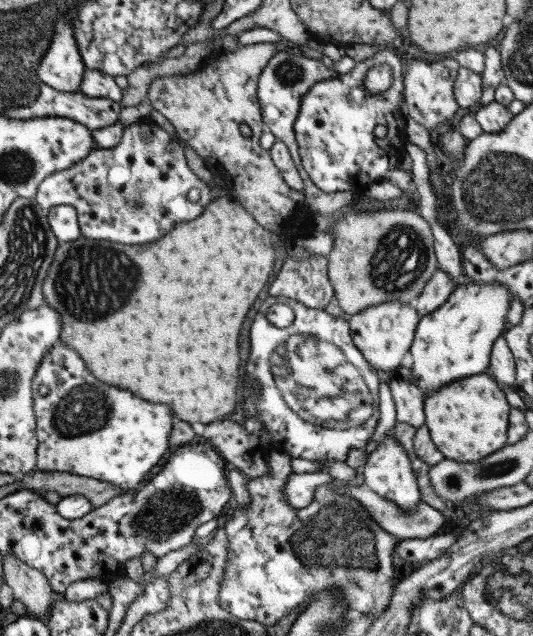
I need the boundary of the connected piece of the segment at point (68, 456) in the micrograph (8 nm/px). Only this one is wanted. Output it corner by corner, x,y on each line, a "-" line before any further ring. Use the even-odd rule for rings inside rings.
57,341
40,360
32,383
32,410
35,418
36,447
35,470
40,472
66,472
78,476
95,478
120,486
124,492
130,492
142,482
150,468
158,464
164,450
168,448
170,435
170,412
166,406
154,406
142,398
132,396
126,390
114,386
104,386
96,382
84,368
82,360
70,348
64,348
-
46,386
48,393
40,395
38,388

